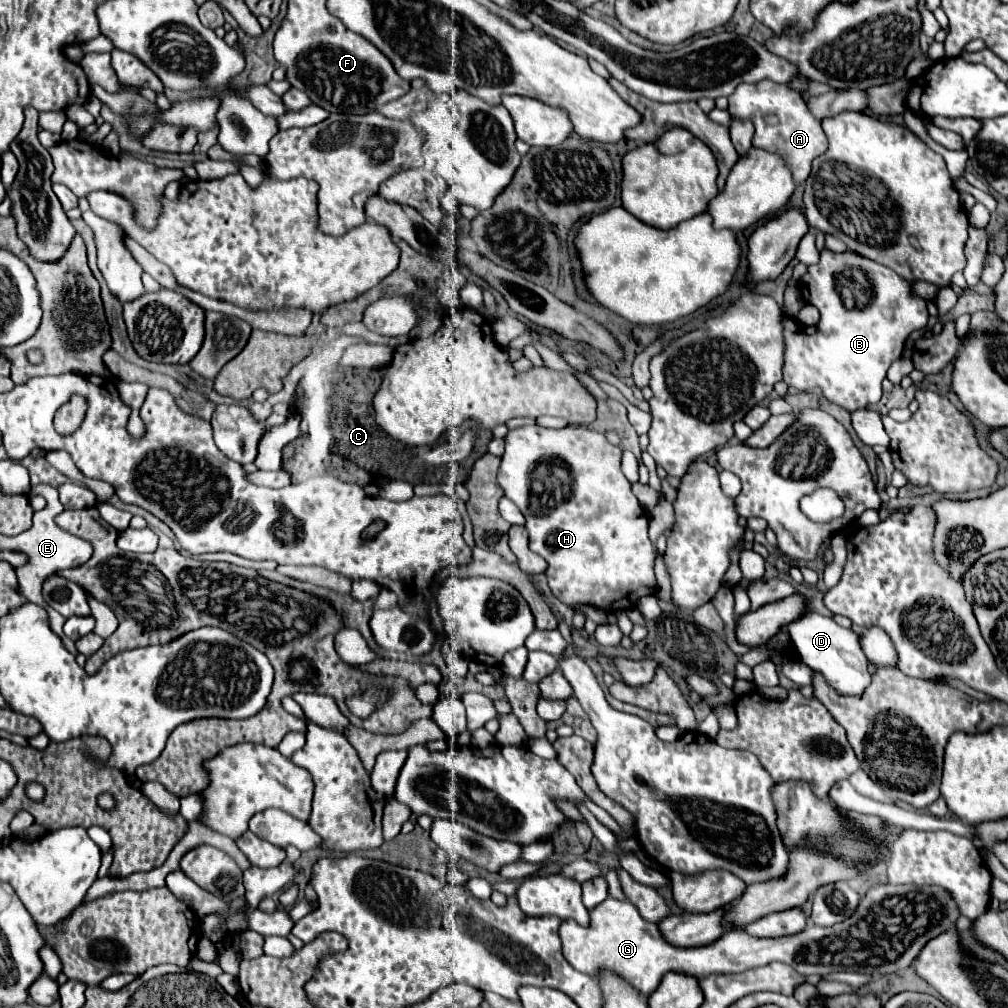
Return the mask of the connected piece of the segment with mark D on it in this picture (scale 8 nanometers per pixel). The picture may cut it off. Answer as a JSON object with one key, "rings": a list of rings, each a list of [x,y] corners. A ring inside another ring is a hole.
{"rings":[[[807,611],[799,619],[791,621],[789,633],[791,633],[791,641],[797,649],[799,659],[805,665],[809,665],[813,671],[823,673],[827,683],[833,685],[839,693],[859,695],[871,683],[871,675],[867,671],[869,661],[867,661],[865,653],[861,651],[861,645],[857,641],[857,635],[853,633],[853,629],[843,629],[833,619],[823,617],[815,611]]]}

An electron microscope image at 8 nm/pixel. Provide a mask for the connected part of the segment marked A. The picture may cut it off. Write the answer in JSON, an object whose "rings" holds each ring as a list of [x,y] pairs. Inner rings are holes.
{"rings":[[[769,79],[755,85],[741,83],[729,97],[729,113],[737,121],[753,123],[753,147],[781,155],[791,169],[795,185],[805,183],[811,173],[811,161],[827,151],[827,137],[821,129],[821,121],[805,105],[801,93],[789,85],[781,85]]]}

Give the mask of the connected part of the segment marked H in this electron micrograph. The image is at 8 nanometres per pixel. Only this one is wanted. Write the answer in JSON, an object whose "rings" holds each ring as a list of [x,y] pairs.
{"rings":[[[525,425],[525,427],[513,429],[505,437],[505,453],[501,457],[501,467],[499,467],[499,485],[503,487],[505,495],[519,507],[519,511],[525,517],[525,529],[529,533],[529,549],[535,551],[537,555],[541,555],[549,563],[545,575],[547,575],[549,587],[551,587],[551,591],[557,599],[561,599],[567,605],[587,603],[587,605],[595,605],[599,609],[605,609],[605,611],[613,613],[613,611],[635,607],[635,603],[643,595],[653,595],[655,593],[655,573],[653,573],[655,547],[649,541],[649,533],[647,533],[649,517],[647,517],[647,511],[639,505],[637,497],[633,495],[631,483],[627,481],[627,477],[621,471],[621,449],[611,445],[603,433],[591,431],[587,427],[573,427],[573,425],[563,427],[563,429],[547,429],[547,427],[541,427],[541,425]]]}

